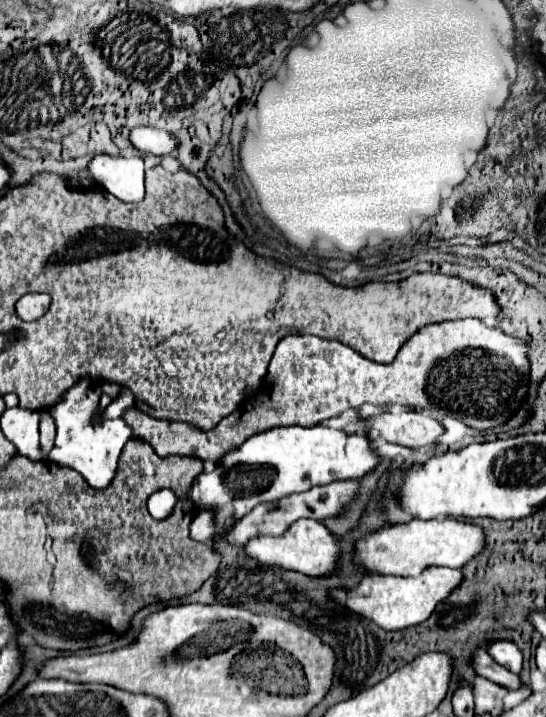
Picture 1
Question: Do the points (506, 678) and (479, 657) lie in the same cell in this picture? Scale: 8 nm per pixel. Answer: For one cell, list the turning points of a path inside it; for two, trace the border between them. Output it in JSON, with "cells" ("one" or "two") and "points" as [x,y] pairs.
{"cells":"one","points":[[483,670]]}

